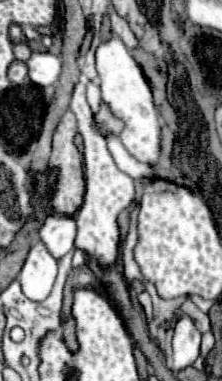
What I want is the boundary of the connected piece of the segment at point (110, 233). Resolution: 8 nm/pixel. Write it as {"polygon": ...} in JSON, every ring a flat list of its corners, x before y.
{"polygon":[[82,82,74,86,70,110,76,114,78,128,84,138,84,178,86,178,86,196,76,218,78,222,76,248,94,258,102,268,108,268,116,264,120,254,118,214,134,200,134,180,116,168,114,158,106,146,106,140,92,128,92,112,86,102,86,88]]}

